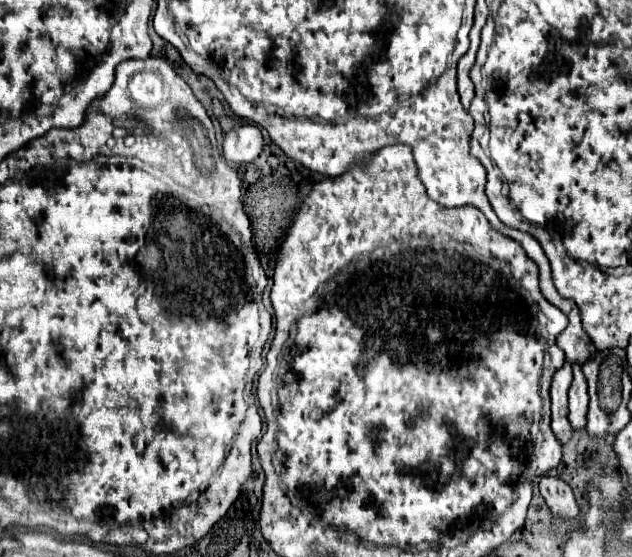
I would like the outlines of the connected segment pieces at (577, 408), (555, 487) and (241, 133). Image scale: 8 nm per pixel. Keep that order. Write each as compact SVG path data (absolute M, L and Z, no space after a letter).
M572 366L574 370L574 380L568 392L570 398L570 424L574 430L584 430L586 428L586 414L588 414L588 384L582 374L580 366Z
M544 476L540 480L540 494L554 516L562 520L576 520L576 516L580 514L580 506L576 504L574 492L564 480Z
M242 124L224 136L224 158L232 164L246 164L258 158L262 152L262 134L252 124Z

